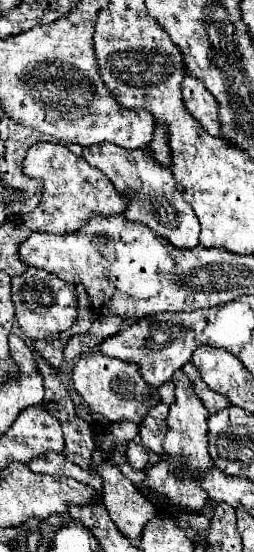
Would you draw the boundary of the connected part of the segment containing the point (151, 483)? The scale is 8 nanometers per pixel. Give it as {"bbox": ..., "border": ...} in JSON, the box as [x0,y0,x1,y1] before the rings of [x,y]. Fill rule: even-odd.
{"bbox":[138,371,212,513],"border":[[[176,371],[172,381],[176,383],[176,403],[170,407],[170,413],[166,417],[168,433],[162,443],[164,453],[156,465],[146,469],[146,479],[142,481],[138,491],[144,495],[154,493],[168,497],[182,511],[200,513],[200,509],[208,505],[208,493],[202,489],[198,475],[210,471],[212,467],[212,459],[208,455],[208,441],[206,441],[208,409],[204,407],[204,403],[200,403],[200,397],[194,393],[192,381],[182,371]]]}

